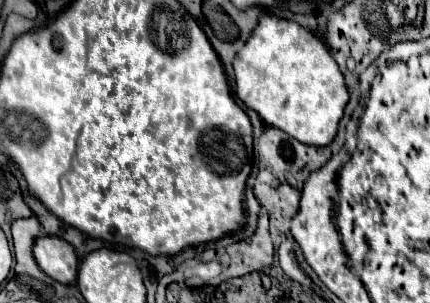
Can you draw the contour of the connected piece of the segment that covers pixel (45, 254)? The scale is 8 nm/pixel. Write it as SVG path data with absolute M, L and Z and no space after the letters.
M41 236L35 240L33 246L35 260L39 268L61 284L73 284L77 278L77 264L79 258L75 248L57 236Z

